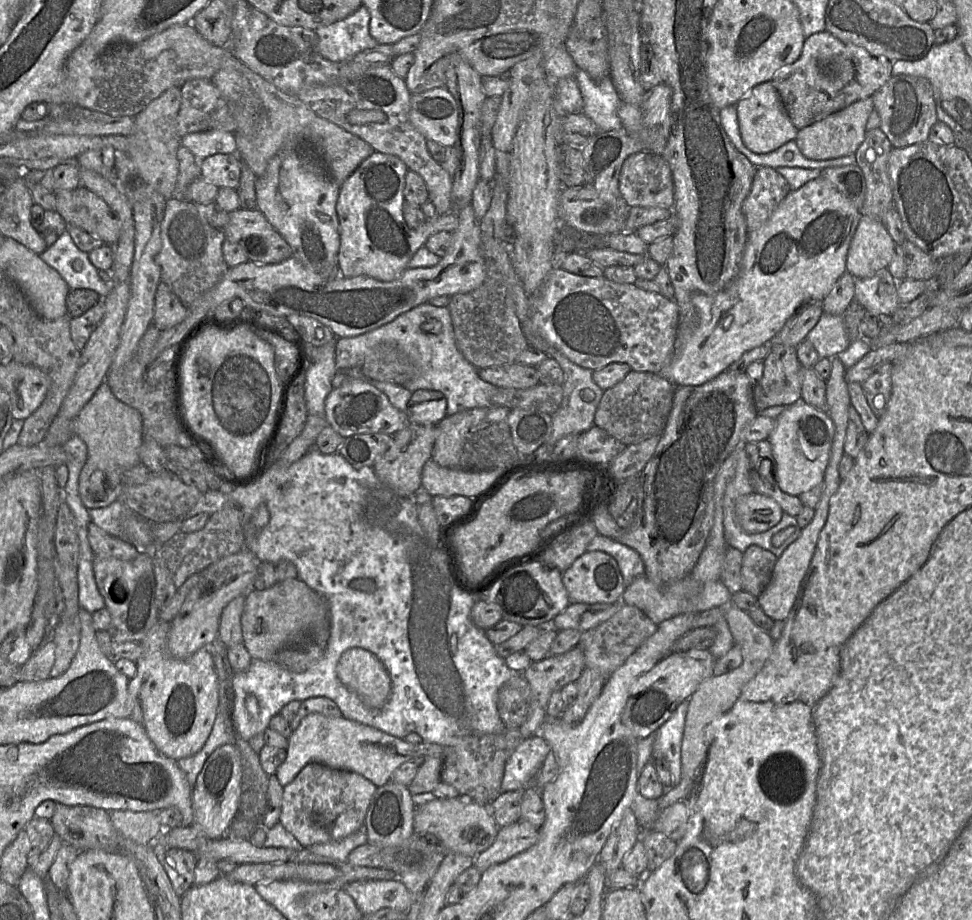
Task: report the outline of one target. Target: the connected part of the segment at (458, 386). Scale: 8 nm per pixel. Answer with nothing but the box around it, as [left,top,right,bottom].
[365,303,498,415]

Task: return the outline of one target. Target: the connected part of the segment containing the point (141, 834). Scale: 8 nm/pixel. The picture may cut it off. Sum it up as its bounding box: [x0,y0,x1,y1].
[109,809,164,844]

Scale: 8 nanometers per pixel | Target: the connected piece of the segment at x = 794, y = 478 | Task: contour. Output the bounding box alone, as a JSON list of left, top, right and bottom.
[768,398,835,496]

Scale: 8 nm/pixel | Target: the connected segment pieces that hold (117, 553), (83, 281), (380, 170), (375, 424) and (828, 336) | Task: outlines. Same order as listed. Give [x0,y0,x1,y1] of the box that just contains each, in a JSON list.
[[88,522,142,561],[40,229,115,297],[336,151,459,281],[324,378,408,438],[805,313,850,358]]

